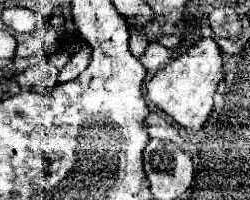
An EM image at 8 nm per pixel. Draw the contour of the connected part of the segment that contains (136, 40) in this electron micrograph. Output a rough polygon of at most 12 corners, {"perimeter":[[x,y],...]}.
{"perimeter":[[131,29],[131,53],[141,57],[147,47],[141,29]]}

